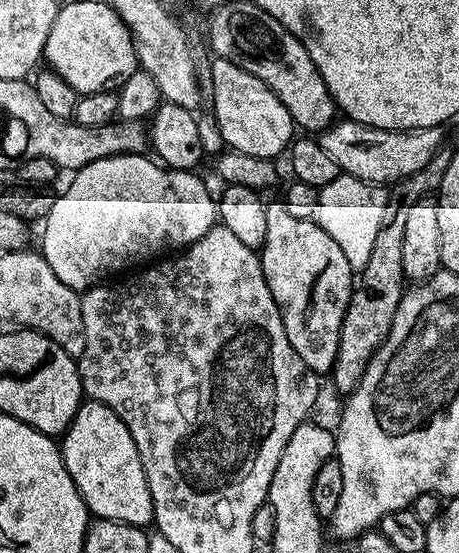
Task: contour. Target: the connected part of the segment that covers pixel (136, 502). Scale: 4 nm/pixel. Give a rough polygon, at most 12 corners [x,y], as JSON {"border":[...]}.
{"border":[[82,403],[60,438],[94,518],[154,524],[137,444],[111,407]]}

